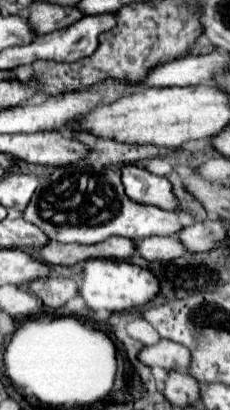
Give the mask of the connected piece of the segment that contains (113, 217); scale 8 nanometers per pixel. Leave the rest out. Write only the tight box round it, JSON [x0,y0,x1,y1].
[22,163,184,245]

